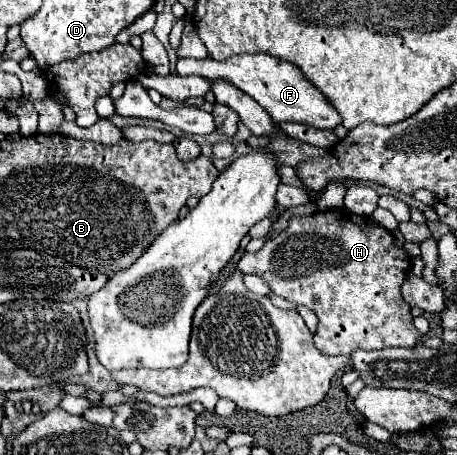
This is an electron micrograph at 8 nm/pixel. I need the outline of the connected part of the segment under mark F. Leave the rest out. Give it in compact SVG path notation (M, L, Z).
M244 53L244 55L234 55L228 57L224 61L216 61L212 57L206 59L186 59L180 57L176 61L176 73L180 77L188 77L188 75L200 75L204 79L218 81L224 79L230 85L238 87L240 91L244 91L246 95L250 95L254 101L258 101L276 123L282 121L296 121L296 123L306 123L310 127L316 129L334 129L336 125L340 125L340 117L336 113L336 109L326 101L326 97L322 97L322 93L318 93L298 71L296 65L290 65L288 61L270 57L266 53Z

